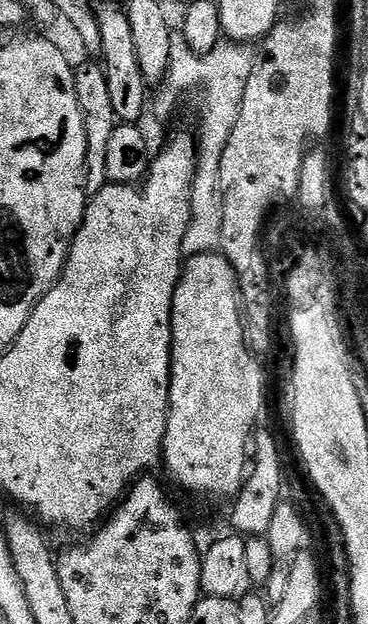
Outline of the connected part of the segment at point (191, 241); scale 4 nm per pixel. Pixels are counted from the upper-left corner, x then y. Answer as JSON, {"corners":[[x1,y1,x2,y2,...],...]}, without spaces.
{"corners":[[179,33,174,34,171,45,171,63,168,64,168,71,166,73,166,86,169,85,168,90,175,95,196,95,195,99,197,101,197,109,199,111,199,123,201,125,199,131,197,130,197,142,198,142,198,156,196,165,196,175,193,177,192,183,192,199,190,201,191,205,191,217,189,219,187,231,183,237,183,243,181,244,181,251,184,256,190,257,195,254,214,252,220,248,220,243,222,239,222,227,223,227,223,203,222,203,222,184,219,183,219,171,221,170,222,155,223,151,226,150,227,140,230,138,231,131,234,130,235,123,238,122,239,111,242,109,243,93,246,91,247,80,251,77,251,67,254,66,254,59,256,57,254,48,247,43,242,42,232,42,228,39,223,39,219,44,211,49,206,55,200,55,191,51,190,45]]}

